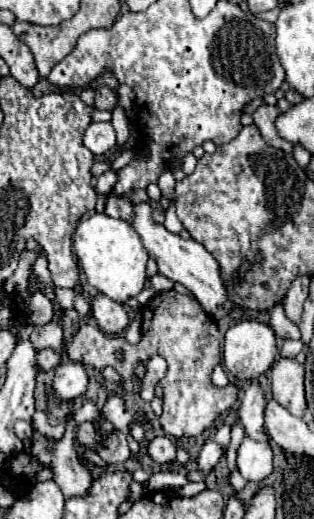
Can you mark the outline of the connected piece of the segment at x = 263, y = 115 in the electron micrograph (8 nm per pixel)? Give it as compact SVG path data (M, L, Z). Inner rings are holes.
M261 106L255 114L253 114L253 120L255 120L255 126L261 130L261 136L265 138L265 142L273 148L293 148L291 142L283 140L275 128L275 118L281 116L283 112L277 108L277 106Z

